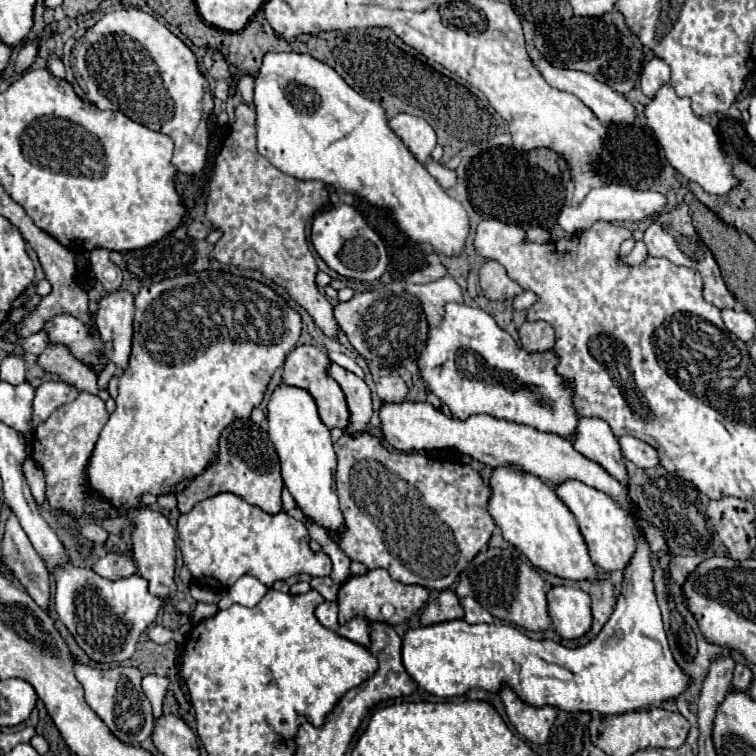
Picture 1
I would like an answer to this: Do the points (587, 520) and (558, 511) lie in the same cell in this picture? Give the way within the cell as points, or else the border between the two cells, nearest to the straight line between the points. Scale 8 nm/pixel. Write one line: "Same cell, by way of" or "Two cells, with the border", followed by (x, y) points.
Two cells, with the border (553, 485), (554, 492), (558, 495), (558, 498), (568, 506), (570, 512), (574, 515), (580, 532), (588, 545), (590, 558), (608, 574)

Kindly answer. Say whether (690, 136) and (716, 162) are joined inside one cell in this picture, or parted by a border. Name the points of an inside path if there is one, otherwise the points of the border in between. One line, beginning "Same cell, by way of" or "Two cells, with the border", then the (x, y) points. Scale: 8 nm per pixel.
Same cell, by way of (705, 150)

